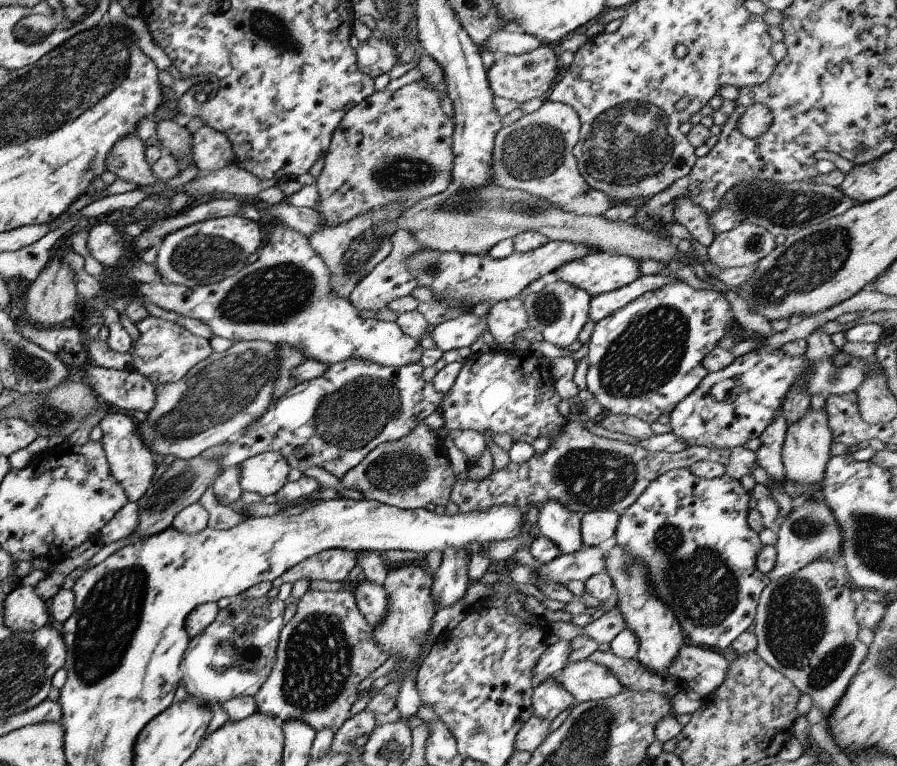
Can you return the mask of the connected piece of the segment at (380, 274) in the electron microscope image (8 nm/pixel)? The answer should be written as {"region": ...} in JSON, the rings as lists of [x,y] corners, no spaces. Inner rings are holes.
{"region":[[[403,229],[393,231],[390,240],[392,241],[392,247],[389,254],[377,266],[374,266],[369,274],[360,279],[348,296],[348,301],[358,311],[371,310],[371,312],[376,312],[386,306],[393,298],[409,295],[409,292],[418,285],[406,268],[406,260],[423,247],[411,236],[411,233]]]}

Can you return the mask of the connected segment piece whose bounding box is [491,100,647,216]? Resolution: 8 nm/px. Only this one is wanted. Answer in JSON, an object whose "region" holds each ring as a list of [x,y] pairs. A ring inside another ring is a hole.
{"region":[[[543,100],[541,106],[529,114],[523,114],[510,126],[501,127],[494,138],[491,155],[492,182],[504,189],[519,189],[531,196],[547,200],[558,209],[578,215],[601,216],[605,210],[615,205],[631,205],[635,209],[647,199],[630,199],[625,203],[617,203],[601,191],[592,189],[579,174],[577,163],[571,149],[579,140],[580,122],[577,113],[563,103]]]}

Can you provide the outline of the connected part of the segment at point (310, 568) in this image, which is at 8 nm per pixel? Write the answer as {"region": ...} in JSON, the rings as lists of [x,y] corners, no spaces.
{"region":[[[327,549],[294,564],[280,574],[279,580],[287,584],[292,584],[299,578],[305,578],[308,582],[317,579],[345,582],[355,564],[354,551]]]}

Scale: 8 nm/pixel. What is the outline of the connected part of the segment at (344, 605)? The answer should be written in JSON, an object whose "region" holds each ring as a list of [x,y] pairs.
{"region":[[[308,589],[298,598],[291,619],[281,627],[276,646],[276,659],[265,682],[254,694],[255,712],[274,714],[279,722],[299,719],[315,732],[321,729],[336,730],[349,718],[349,708],[360,696],[357,686],[363,678],[387,659],[371,636],[371,627],[357,610],[351,590],[312,591]]]}

